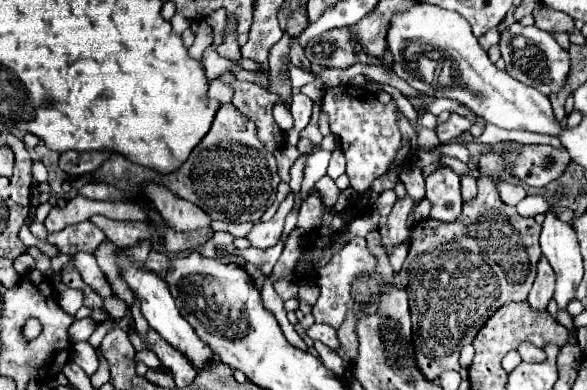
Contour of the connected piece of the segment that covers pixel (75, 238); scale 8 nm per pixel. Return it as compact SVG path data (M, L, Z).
M91 220L73 224L63 228L61 232L53 232L47 236L47 242L59 248L63 254L77 254L77 252L95 252L95 248L105 240L103 230L97 228Z

